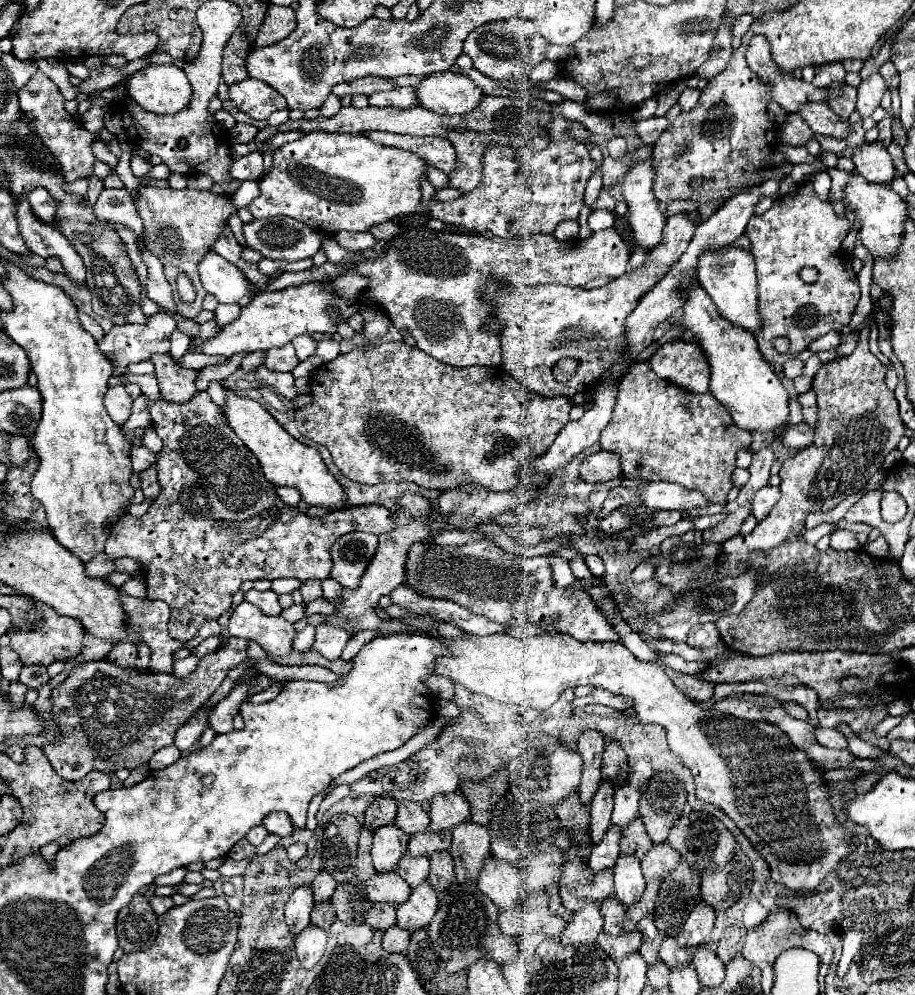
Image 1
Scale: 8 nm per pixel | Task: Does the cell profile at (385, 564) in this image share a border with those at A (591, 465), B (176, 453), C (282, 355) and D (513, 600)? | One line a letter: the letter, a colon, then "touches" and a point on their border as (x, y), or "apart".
A: apart
B: touches (393, 528)
C: apart
D: touches (406, 555)

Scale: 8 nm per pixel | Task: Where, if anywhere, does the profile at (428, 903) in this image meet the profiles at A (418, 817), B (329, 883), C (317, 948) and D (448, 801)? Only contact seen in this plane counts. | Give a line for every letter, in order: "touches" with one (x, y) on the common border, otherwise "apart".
A: apart
B: apart
C: apart
D: apart

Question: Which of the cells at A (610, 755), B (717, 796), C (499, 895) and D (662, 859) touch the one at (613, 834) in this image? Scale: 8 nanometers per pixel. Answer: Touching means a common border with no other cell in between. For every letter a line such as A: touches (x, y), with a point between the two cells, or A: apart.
A: apart
B: apart
C: apart
D: apart

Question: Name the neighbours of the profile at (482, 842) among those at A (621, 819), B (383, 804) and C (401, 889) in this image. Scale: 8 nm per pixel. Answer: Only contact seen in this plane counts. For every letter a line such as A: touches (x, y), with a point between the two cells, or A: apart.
A: apart
B: apart
C: apart

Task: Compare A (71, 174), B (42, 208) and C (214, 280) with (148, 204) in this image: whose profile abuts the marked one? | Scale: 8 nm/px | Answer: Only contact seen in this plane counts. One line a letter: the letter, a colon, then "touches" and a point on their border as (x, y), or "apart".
A: apart
B: apart
C: touches (198, 273)

